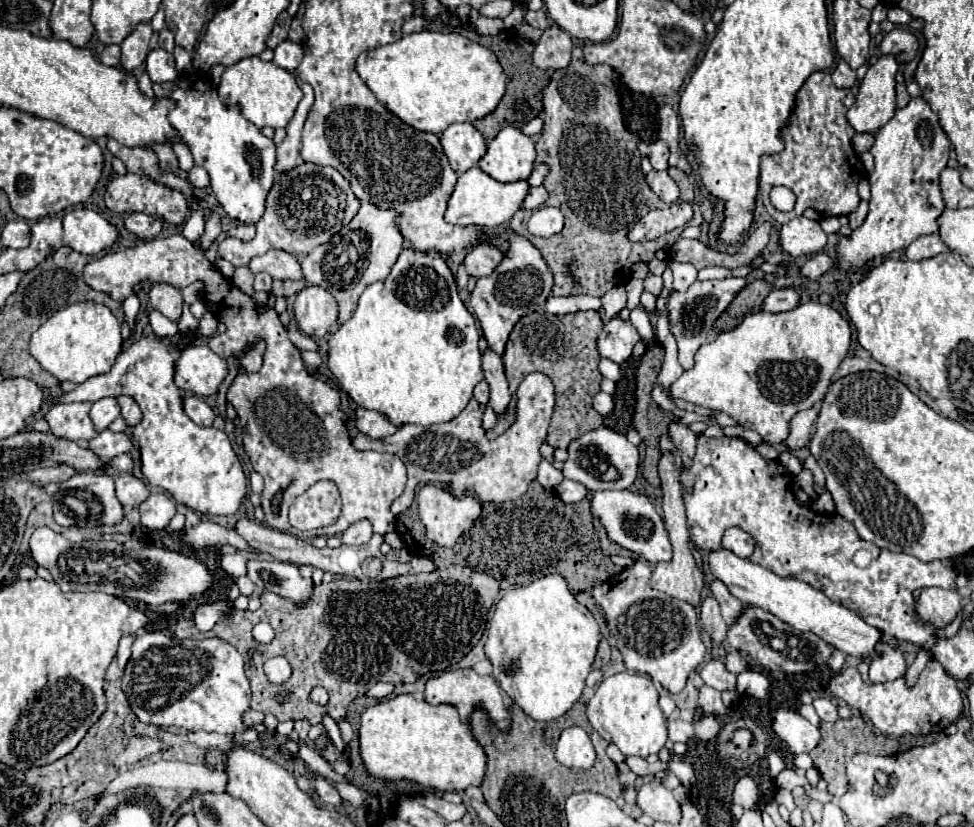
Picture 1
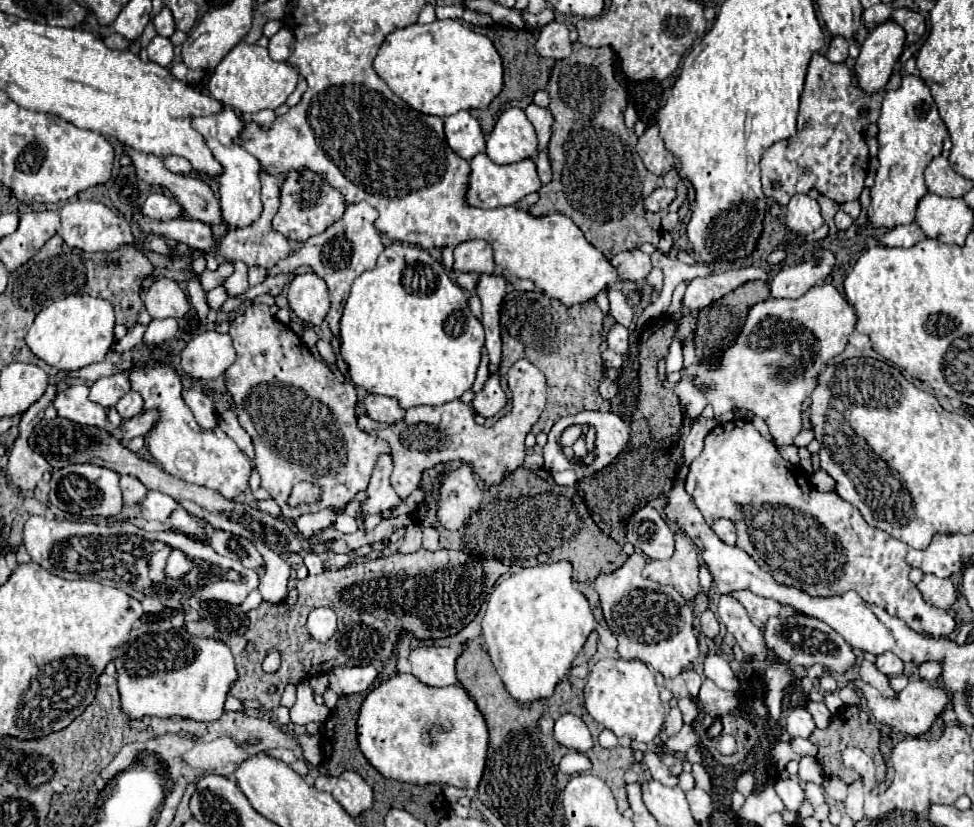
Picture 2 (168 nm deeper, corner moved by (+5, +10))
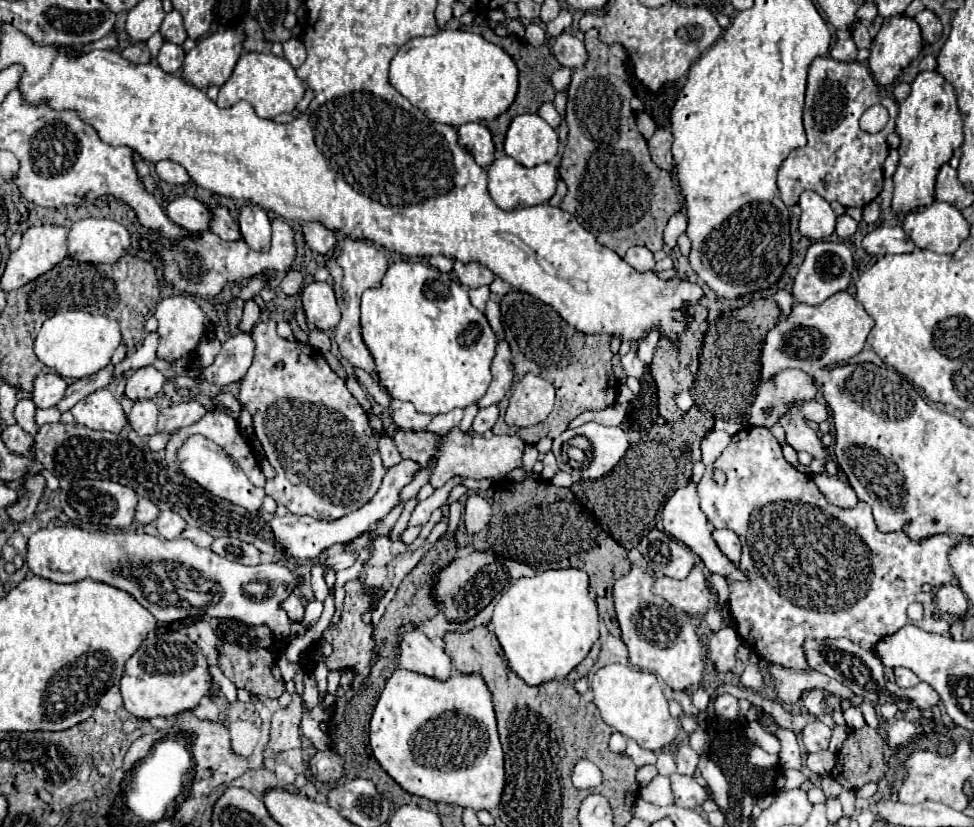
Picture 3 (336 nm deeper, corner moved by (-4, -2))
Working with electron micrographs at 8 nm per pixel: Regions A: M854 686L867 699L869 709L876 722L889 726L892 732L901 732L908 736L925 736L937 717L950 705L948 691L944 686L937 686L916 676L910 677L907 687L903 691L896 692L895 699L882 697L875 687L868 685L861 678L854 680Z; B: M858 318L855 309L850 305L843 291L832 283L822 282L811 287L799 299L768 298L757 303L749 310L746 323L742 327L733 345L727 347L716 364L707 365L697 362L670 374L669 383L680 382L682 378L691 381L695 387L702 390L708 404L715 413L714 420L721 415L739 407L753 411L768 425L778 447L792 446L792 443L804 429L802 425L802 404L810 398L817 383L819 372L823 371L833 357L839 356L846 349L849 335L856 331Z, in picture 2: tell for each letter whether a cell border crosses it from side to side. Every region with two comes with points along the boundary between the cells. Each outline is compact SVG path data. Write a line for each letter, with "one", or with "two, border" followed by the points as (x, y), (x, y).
A: one
B: one

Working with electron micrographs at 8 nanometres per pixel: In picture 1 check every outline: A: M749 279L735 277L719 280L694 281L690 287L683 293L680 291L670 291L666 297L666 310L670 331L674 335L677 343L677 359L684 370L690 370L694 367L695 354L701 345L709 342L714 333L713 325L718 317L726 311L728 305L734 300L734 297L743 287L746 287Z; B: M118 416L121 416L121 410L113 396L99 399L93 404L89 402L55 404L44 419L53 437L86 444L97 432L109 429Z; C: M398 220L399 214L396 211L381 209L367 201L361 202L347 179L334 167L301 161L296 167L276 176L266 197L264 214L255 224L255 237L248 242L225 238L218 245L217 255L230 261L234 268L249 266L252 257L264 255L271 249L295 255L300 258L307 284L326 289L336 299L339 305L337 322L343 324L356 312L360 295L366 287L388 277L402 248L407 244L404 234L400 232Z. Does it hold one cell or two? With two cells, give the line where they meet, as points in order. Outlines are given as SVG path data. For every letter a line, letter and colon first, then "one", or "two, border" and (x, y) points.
A: one
B: two, border (92, 404), (88, 416), (97, 431)
C: two, border (361, 202), (355, 215), (337, 233), (325, 243), (318, 244), (299, 257)

